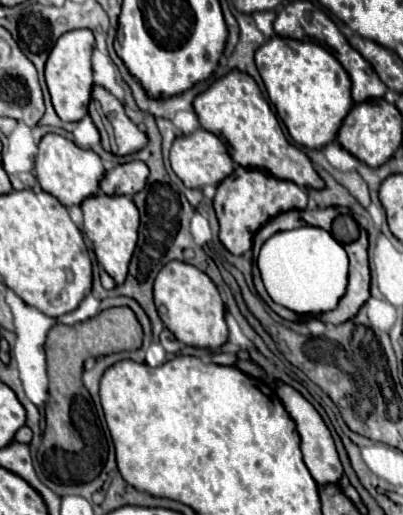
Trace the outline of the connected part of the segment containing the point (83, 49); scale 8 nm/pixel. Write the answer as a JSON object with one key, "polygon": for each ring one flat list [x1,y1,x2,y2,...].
{"polygon":[[69,30,65,32,49,52,45,64,45,82,51,94,53,108,57,116,65,122,77,122,87,114,87,104,91,98,93,76,91,76,91,50,93,50,93,32,91,30]]}

